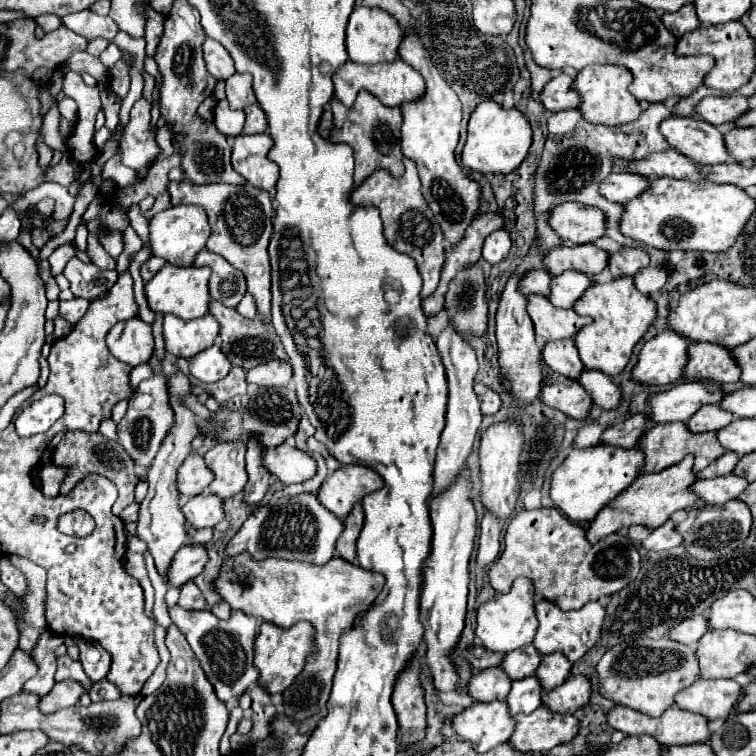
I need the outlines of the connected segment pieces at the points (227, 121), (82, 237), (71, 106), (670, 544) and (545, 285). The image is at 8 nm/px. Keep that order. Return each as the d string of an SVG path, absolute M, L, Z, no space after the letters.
M219 100L215 106L215 126L225 136L239 136L243 130L243 110L231 110L227 100Z
M82 218L76 228L76 235L75 235L75 242L80 250L86 250L87 246L87 237L88 237L88 230L87 230L87 222L85 222Z
M63 98L57 102L57 108L59 108L59 114L71 122L75 122L77 118L77 104L71 100L71 98Z
M671 520L651 530L651 534L641 542L641 546L647 550L669 550L679 544L681 544L681 536L675 532L675 524Z
M545 268L531 270L523 280L519 282L519 292L523 294L543 294L549 296L549 286L551 286L551 274Z

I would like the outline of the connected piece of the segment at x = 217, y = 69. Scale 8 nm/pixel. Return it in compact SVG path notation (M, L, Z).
M207 38L203 42L203 54L205 54L205 64L207 70L211 72L211 76L215 76L217 80L227 80L235 68L233 68L233 58L229 56L229 52L213 38Z

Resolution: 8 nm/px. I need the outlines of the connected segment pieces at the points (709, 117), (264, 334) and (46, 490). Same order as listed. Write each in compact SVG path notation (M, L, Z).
M733 94L733 96L707 96L707 98L703 98L697 104L695 114L709 124L715 124L721 128L731 128L733 120L737 120L747 110L749 110L747 98Z
M217 300L209 302L209 314L215 316L219 326L221 326L219 346L233 366L249 370L249 368L255 368L267 360L287 360L289 362L289 356L283 350L283 344L281 344L275 328L271 328L269 322L263 322L259 318L253 318L253 320L243 318L235 308L227 308L227 306L219 304Z
M47 464L39 470L39 490L43 492L43 496L47 498L53 498L59 494L59 486L63 482L63 476L65 476L65 468L59 468L59 466L53 466L53 464Z

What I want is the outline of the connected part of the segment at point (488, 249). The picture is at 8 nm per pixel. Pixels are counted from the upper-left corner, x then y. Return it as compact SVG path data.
M497 230L493 234L489 234L485 238L485 244L483 244L483 258L489 262L489 264L497 264L501 262L507 252L511 248L511 238L505 230Z

